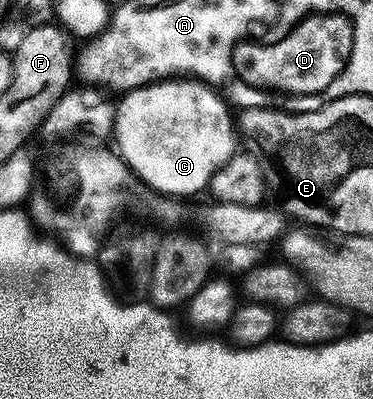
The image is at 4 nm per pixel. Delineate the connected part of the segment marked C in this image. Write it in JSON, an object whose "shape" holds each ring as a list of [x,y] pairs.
{"shape":[[[171,78],[156,84],[146,84],[143,88],[132,88],[117,101],[114,114],[112,136],[118,139],[116,151],[131,173],[143,185],[155,188],[158,194],[166,198],[190,196],[207,187],[210,179],[233,158],[236,151],[236,124],[231,109],[213,87],[193,78]]]}

